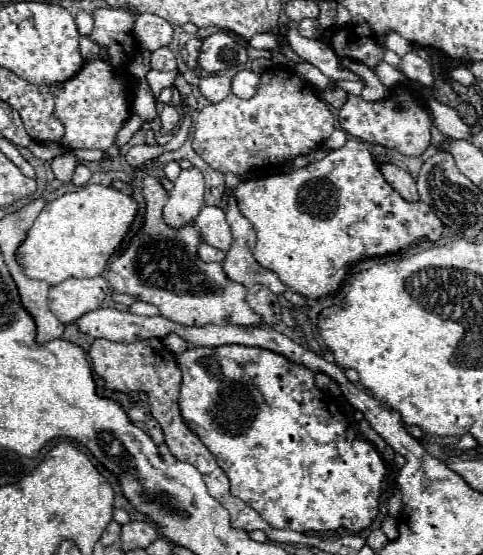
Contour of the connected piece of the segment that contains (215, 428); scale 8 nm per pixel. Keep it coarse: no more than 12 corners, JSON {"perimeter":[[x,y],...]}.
{"perimeter":[[188,348],[182,418],[272,528],[352,532],[384,460],[270,350]]}

